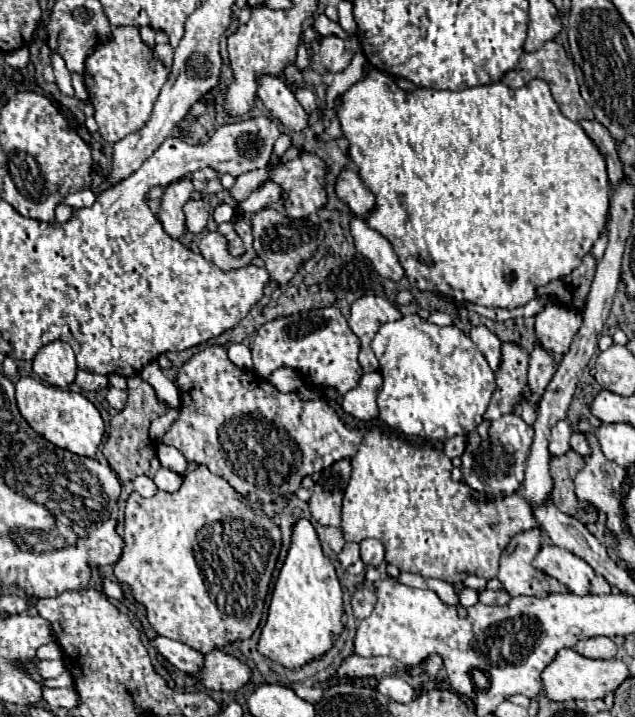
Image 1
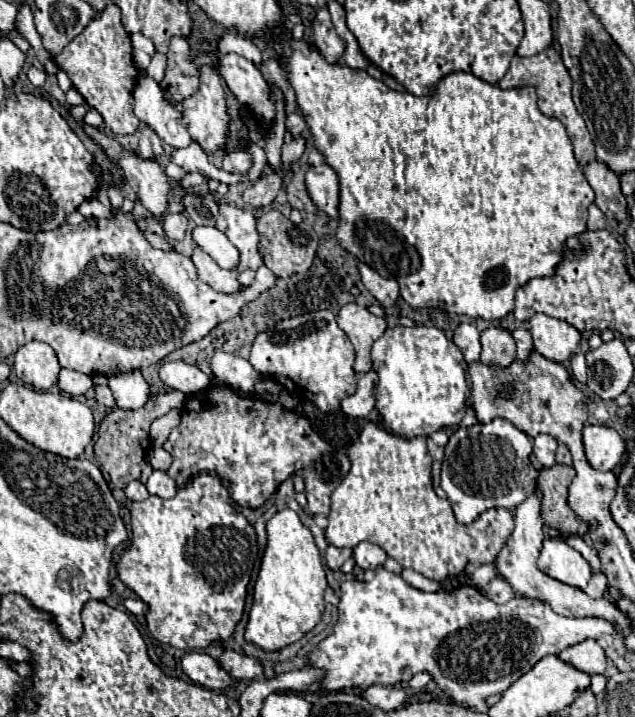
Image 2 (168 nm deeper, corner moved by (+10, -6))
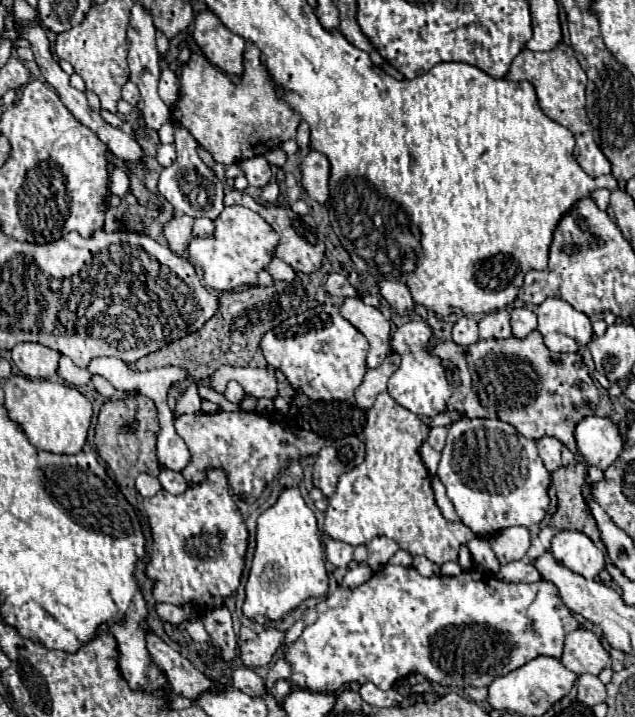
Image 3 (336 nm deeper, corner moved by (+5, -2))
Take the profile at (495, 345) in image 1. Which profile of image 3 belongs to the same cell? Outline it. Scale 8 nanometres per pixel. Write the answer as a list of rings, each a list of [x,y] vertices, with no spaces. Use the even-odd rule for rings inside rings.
[[[461,317],[453,325],[453,341],[457,345],[473,345],[479,341],[479,327],[477,321],[471,317]]]

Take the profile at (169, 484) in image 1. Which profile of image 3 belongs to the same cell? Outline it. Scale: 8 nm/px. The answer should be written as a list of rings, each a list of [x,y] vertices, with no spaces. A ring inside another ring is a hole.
[[[161,469],[159,481],[161,481],[163,489],[173,493],[173,495],[179,495],[179,493],[183,493],[187,489],[187,481],[183,479],[183,475],[177,473],[177,471],[171,471],[171,469]]]

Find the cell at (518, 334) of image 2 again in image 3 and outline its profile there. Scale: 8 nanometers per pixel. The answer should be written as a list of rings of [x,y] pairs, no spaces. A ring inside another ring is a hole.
[[[527,307],[511,309],[511,327],[517,339],[525,339],[531,331],[537,329],[537,315]]]

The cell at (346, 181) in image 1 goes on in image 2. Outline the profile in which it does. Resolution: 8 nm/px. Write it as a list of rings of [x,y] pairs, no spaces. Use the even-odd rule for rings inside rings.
[[[326,163],[318,167],[310,167],[306,173],[306,189],[314,205],[330,215],[332,219],[338,217],[338,177],[334,169]]]

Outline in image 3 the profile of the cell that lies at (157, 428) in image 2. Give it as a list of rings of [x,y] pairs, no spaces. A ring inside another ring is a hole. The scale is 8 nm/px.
[[[191,383],[183,395],[177,399],[177,405],[173,409],[173,415],[175,417],[181,417],[185,413],[197,413],[201,409],[201,399],[197,395],[197,383]]]

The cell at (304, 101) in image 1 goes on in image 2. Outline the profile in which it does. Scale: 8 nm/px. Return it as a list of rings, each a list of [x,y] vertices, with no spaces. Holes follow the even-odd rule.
[[[288,113],[288,117],[286,117],[286,131],[292,137],[300,137],[304,129],[306,129],[306,123],[304,123],[302,115],[300,113]]]

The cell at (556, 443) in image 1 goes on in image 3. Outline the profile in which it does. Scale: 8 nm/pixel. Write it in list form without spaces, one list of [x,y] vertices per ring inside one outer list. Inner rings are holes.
[[[545,435],[537,441],[537,447],[539,447],[539,457],[543,459],[549,473],[553,473],[555,469],[561,467],[561,447],[563,447],[561,441]]]

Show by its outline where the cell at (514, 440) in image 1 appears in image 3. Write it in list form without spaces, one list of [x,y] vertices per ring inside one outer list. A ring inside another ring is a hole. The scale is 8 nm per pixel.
[[[465,417],[465,419],[453,423],[449,427],[447,443],[441,451],[441,463],[437,469],[437,477],[445,485],[447,497],[453,503],[459,519],[467,527],[471,527],[471,531],[475,531],[475,533],[495,535],[497,531],[513,527],[513,525],[533,527],[543,519],[543,515],[549,507],[547,489],[551,485],[551,475],[537,455],[535,441],[523,437],[513,425],[509,425],[501,419],[469,419],[469,417]]]

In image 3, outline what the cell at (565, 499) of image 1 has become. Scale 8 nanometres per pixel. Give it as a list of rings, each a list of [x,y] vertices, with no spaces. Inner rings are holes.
[[[577,461],[573,467],[559,467],[551,473],[553,487],[557,489],[557,511],[551,519],[551,525],[555,529],[569,529],[569,531],[581,531],[589,535],[593,541],[599,539],[597,525],[593,515],[589,513],[589,507],[583,501],[581,487],[587,477],[587,465]]]

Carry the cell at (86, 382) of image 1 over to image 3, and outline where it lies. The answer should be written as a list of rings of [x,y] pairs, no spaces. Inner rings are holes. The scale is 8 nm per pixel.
[[[61,357],[61,361],[59,361],[59,377],[65,381],[65,383],[69,383],[69,385],[73,385],[73,387],[83,387],[83,385],[87,385],[89,381],[91,381],[91,373],[87,371],[87,369],[83,369],[83,367],[77,367],[69,357]]]

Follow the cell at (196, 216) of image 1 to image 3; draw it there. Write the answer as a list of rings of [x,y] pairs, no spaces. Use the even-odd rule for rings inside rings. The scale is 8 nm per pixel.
[[[179,215],[179,217],[173,217],[169,223],[165,223],[165,227],[163,227],[169,247],[177,255],[181,255],[187,249],[187,243],[191,237],[191,225],[193,225],[193,219],[189,215]]]

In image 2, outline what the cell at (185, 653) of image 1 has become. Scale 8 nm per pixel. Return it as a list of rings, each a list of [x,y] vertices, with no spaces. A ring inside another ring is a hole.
[[[192,651],[182,657],[182,669],[184,673],[198,685],[206,689],[230,689],[236,685],[236,679],[230,677],[224,667],[210,657],[208,653]]]

